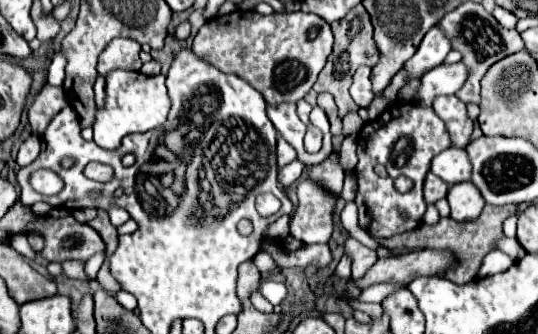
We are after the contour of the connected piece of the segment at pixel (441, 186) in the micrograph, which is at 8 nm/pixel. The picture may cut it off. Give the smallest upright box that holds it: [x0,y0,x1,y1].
[424,172,448,204]

